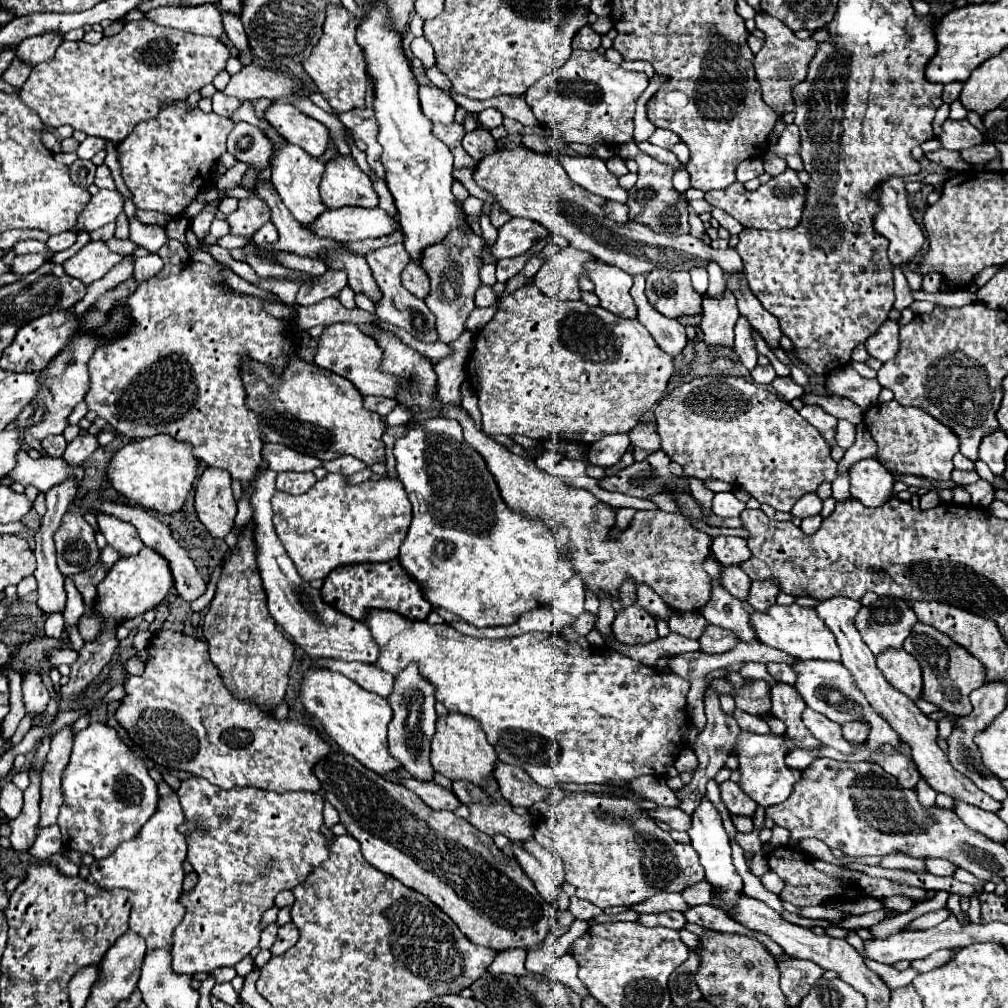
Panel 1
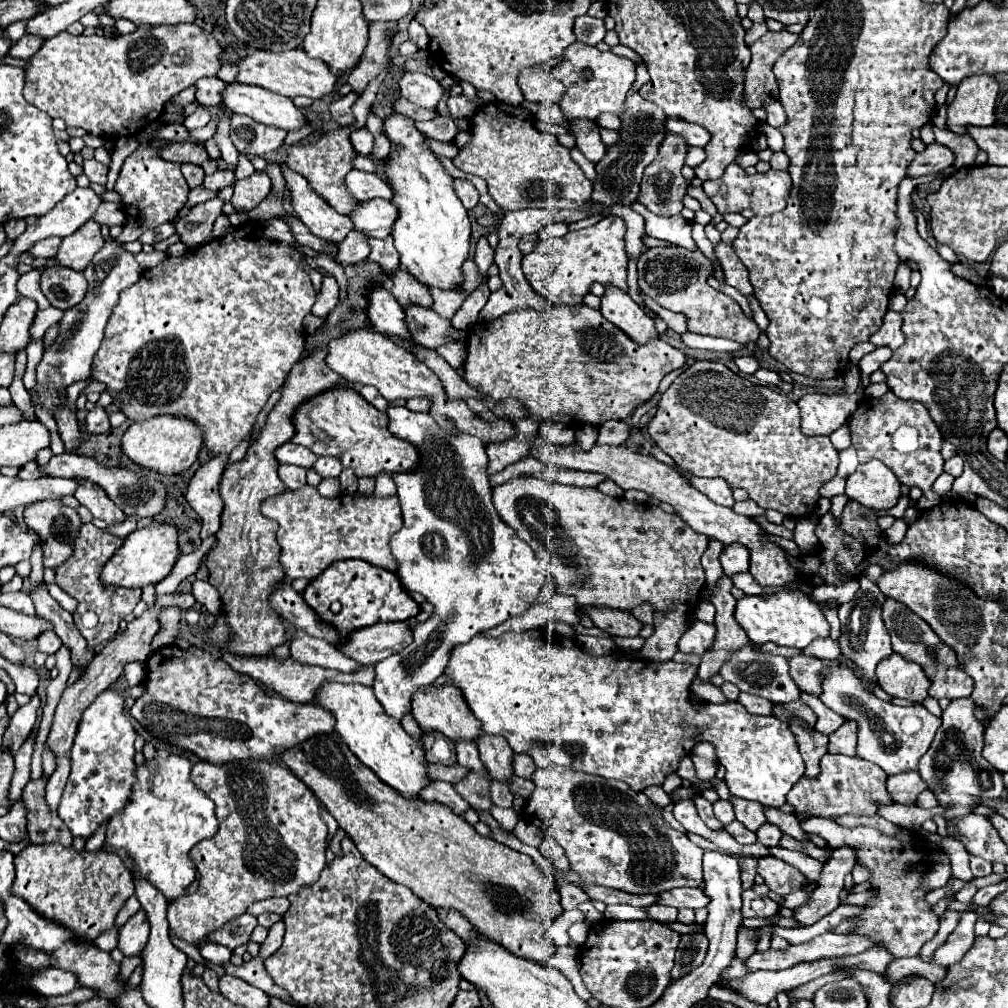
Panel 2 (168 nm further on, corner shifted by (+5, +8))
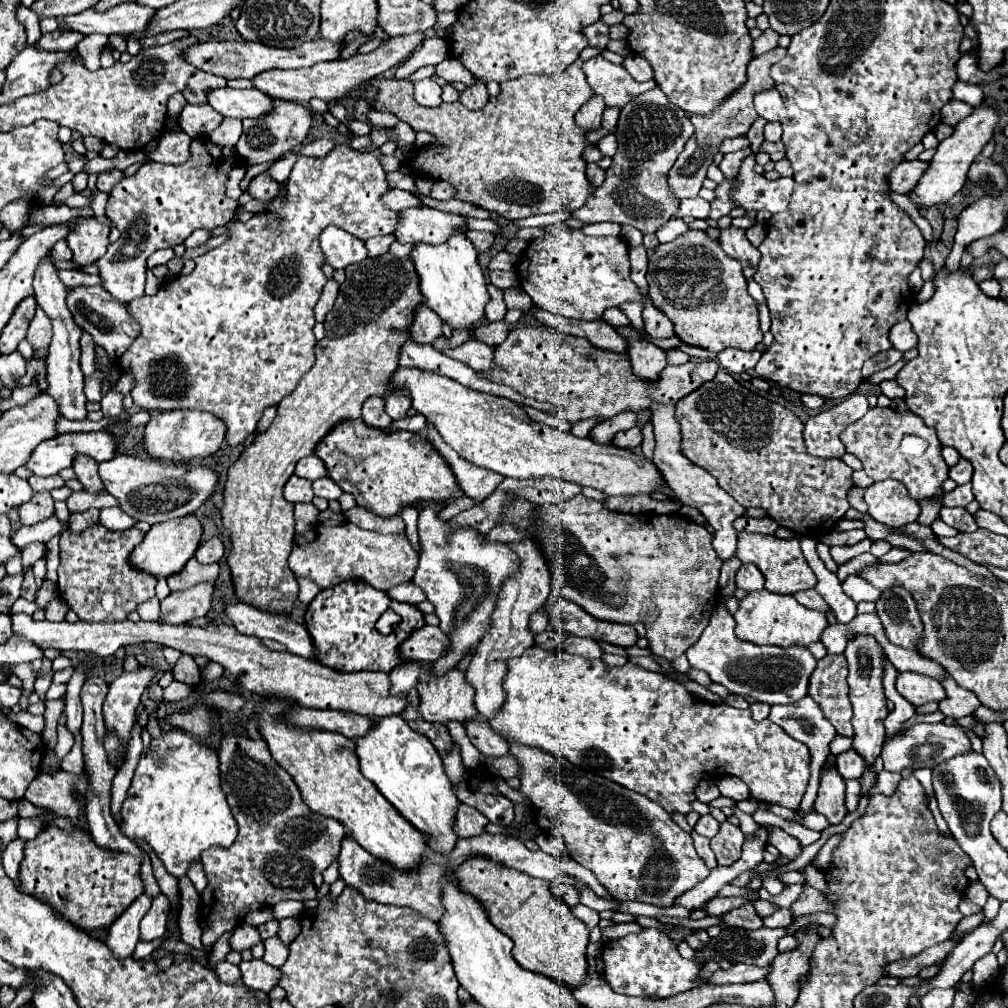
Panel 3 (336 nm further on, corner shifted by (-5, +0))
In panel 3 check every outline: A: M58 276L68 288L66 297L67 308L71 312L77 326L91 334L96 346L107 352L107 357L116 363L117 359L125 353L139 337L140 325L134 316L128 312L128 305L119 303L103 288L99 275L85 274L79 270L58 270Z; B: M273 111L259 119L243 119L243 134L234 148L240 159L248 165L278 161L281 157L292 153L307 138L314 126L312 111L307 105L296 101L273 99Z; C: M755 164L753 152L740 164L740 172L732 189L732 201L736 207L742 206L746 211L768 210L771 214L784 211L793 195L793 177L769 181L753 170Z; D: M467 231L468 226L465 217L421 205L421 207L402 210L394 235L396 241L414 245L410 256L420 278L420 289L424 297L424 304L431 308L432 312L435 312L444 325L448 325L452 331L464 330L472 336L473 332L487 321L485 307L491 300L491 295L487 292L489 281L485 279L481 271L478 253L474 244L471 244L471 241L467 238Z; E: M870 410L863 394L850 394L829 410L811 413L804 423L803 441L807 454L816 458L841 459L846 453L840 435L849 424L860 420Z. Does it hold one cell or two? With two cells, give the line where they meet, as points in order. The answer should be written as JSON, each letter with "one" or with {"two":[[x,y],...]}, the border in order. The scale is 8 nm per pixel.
{"A":{"two":[[101,285],[79,285],[68,289]]},"B":"one","C":"one","D":{"two":[[465,233],[457,229],[442,243],[421,242],[414,245]]},"E":"one"}

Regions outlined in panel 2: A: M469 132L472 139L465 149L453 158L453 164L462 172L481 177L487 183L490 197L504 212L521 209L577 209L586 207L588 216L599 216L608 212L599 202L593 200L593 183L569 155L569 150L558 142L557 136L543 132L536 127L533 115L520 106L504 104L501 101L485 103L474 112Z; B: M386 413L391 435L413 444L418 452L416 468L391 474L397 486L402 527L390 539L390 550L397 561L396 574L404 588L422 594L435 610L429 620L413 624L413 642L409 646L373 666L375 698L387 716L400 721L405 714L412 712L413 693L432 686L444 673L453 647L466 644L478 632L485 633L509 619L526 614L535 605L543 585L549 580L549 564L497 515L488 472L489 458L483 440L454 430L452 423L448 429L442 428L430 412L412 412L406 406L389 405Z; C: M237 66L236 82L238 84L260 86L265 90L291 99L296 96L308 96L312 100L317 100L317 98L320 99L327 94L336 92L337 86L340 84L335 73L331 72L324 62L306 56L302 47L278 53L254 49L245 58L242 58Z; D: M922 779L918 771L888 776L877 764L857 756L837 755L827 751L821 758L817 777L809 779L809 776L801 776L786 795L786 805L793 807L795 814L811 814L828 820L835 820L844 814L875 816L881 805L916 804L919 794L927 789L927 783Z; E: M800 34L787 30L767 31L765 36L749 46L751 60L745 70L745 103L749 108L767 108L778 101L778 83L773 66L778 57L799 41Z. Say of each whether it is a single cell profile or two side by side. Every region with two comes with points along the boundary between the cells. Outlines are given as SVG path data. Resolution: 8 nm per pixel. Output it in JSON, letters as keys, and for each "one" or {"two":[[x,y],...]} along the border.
{"A":"one","B":"one","C":"one","D":{"two":[[888,776],[886,779],[886,789],[895,802]]},"E":"one"}

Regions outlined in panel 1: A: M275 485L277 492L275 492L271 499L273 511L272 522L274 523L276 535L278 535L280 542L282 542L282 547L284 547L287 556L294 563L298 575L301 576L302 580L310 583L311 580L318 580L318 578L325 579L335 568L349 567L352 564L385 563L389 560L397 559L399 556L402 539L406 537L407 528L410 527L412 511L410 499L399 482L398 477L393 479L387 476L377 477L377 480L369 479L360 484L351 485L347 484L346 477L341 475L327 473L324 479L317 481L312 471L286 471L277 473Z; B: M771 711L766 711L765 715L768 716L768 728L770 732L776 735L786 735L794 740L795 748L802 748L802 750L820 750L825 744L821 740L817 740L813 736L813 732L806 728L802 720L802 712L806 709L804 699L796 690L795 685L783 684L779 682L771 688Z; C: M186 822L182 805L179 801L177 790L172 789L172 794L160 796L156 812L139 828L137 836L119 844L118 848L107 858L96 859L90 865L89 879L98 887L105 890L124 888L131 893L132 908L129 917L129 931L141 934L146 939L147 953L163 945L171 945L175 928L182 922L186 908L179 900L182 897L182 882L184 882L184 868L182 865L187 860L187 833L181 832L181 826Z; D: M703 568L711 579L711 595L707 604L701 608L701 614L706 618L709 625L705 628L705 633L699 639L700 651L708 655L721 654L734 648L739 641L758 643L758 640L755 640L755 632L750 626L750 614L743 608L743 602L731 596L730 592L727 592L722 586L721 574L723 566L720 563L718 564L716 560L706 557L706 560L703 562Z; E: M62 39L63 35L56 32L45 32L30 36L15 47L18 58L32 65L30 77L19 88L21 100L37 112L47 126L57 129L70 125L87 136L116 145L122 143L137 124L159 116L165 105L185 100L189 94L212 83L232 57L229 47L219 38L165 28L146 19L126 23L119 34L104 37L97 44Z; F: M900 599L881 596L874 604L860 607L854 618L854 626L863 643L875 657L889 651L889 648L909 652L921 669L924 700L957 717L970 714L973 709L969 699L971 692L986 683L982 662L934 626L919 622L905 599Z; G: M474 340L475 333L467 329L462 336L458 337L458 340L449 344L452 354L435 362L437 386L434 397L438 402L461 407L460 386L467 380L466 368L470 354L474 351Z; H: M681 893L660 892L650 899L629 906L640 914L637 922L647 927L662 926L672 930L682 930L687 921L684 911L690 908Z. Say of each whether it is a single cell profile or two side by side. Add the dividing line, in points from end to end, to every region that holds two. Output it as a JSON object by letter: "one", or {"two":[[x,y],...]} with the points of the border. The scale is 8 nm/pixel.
{"A":{"two":[[317,481],[302,493],[292,494],[277,491]]},"B":{"two":[[771,710],[785,726],[785,733]]},"C":"one","D":{"two":[[709,625],[713,624],[725,628],[740,640]]},"E":{"two":[[63,40],[50,59],[35,63],[32,66]]},"F":{"two":[[918,621],[909,629],[909,633],[902,643],[903,648]]},"G":"one","H":{"two":[[682,913],[676,910],[668,910],[658,913],[640,914]]}}

